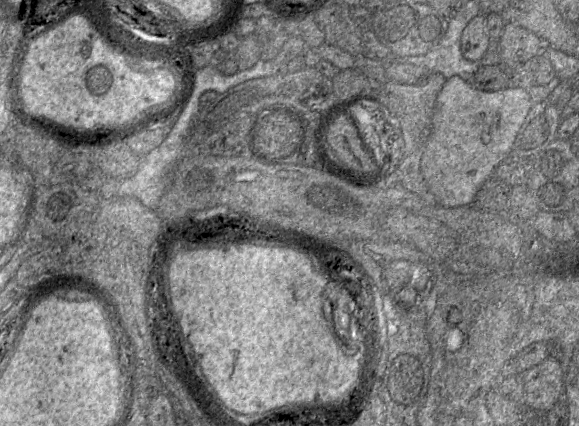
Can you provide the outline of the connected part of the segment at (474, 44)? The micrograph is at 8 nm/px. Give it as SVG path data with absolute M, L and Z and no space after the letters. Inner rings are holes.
M475 16L465 27L461 36L461 52L464 58L480 61L488 49L491 38L487 32L485 16Z

